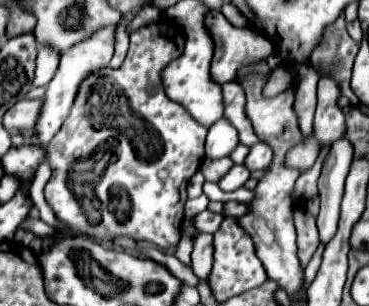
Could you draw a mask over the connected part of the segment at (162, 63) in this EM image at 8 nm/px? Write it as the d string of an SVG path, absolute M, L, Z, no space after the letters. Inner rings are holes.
M170 20L148 22L132 32L126 60L118 70L104 68L84 82L70 116L64 120L60 132L48 142L52 178L46 184L44 194L48 206L64 226L56 234L64 238L86 234L100 244L108 244L118 236L130 236L136 242L150 242L160 250L178 244L184 204L188 200L186 186L204 160L204 138L208 132L182 104L170 100L162 86L162 70L182 52L184 32L180 26ZM92 166L106 166L100 182L96 182Z

